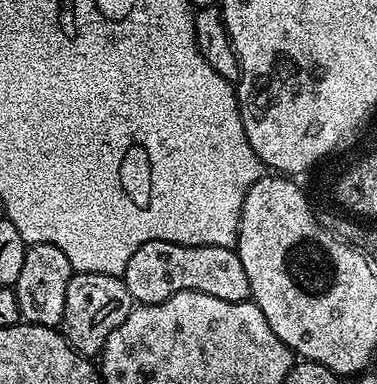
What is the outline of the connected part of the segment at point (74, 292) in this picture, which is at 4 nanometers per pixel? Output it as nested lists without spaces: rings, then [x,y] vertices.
[[[73,273],[70,284],[66,288],[62,333],[78,353],[85,356],[99,355],[110,332],[114,332],[114,328],[118,328],[118,324],[122,324],[122,320],[130,316],[133,308],[134,303],[123,277]]]

